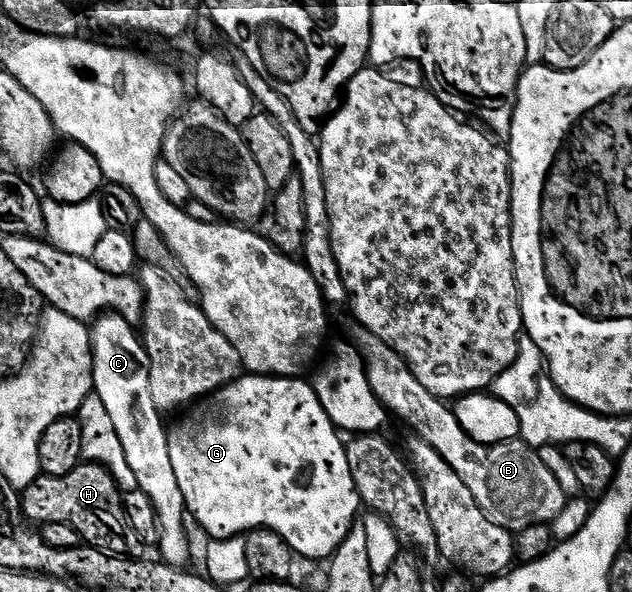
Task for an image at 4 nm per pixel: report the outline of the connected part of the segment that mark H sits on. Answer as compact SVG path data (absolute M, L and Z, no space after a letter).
M83 462L63 476L39 475L38 479L32 481L27 488L21 489L20 507L23 517L30 522L35 520L35 525L67 524L72 526L72 530L78 532L79 537L89 547L98 548L101 552L109 552L116 556L134 558L139 555L140 542L126 520L126 511L122 509L122 498L123 493L110 468L103 467L101 464Z

